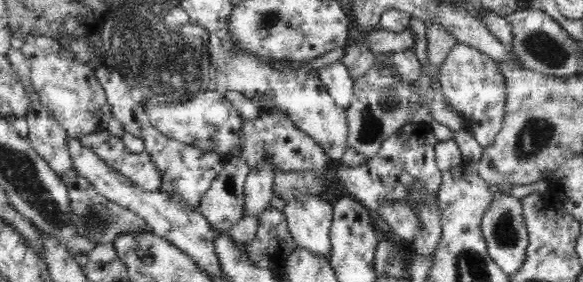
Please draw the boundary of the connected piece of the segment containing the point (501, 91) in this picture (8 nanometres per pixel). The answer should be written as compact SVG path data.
M458 42L438 71L446 101L467 121L468 131L473 133L477 143L481 147L493 143L501 131L506 112L507 87L499 64L479 49Z

